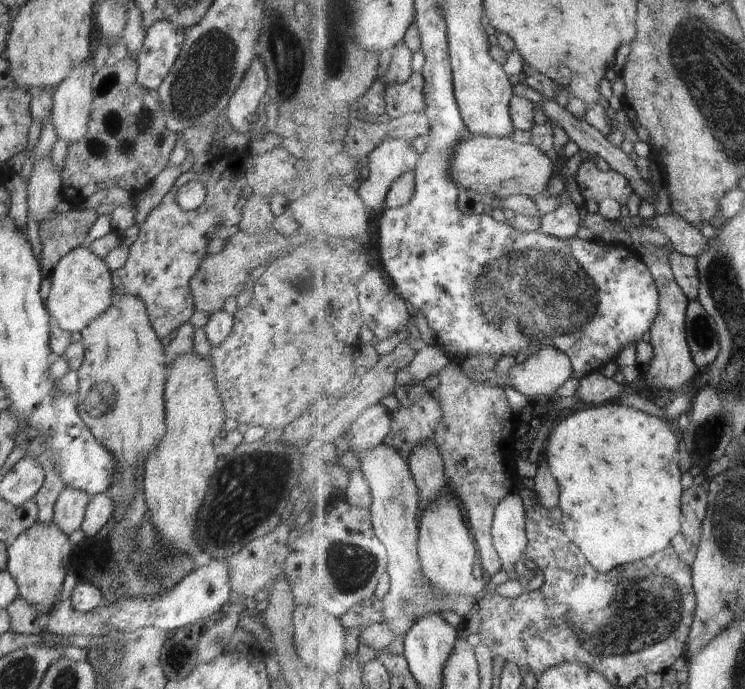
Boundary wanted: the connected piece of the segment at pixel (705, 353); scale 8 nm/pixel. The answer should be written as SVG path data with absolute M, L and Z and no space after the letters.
M691 301L687 318L687 333L696 364L702 371L712 367L721 353L721 338L717 322L699 301Z

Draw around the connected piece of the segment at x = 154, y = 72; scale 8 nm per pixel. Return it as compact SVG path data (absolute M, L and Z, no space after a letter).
M167 20L155 22L146 30L140 52L134 55L137 60L136 80L149 91L157 91L170 72L176 57L181 51L185 30Z

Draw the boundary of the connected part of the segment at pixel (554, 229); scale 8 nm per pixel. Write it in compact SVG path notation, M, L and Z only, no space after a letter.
M567 191L564 193L560 207L551 213L544 214L542 221L540 230L542 233L564 240L576 238L583 224L583 218L578 213L578 206L570 199Z

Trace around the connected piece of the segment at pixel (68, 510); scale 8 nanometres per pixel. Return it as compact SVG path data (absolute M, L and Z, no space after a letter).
M64 487L53 506L53 521L65 535L81 528L87 504L92 496L87 492Z

